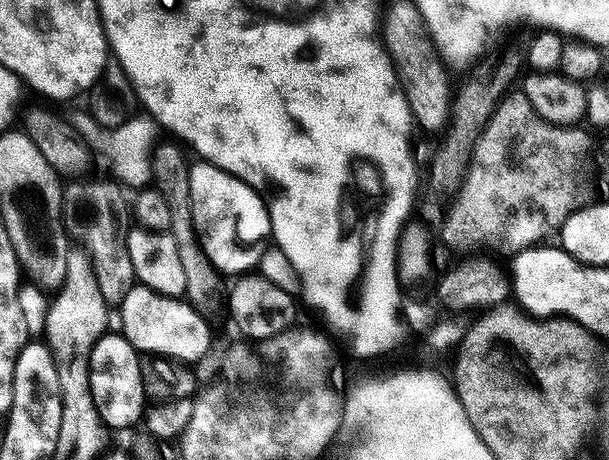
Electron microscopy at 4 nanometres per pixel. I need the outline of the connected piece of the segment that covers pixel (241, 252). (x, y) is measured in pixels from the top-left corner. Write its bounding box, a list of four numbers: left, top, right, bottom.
[188,162,272,274]

